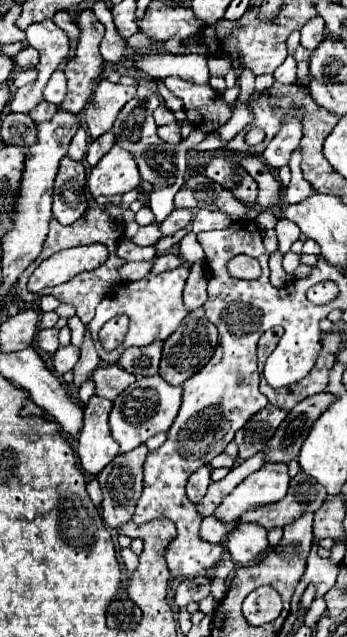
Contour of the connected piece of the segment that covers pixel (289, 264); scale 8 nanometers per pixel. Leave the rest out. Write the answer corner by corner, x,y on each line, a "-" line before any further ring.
287,252
283,256
283,268
287,274
293,274
295,268
301,264
301,254
295,254
295,252

